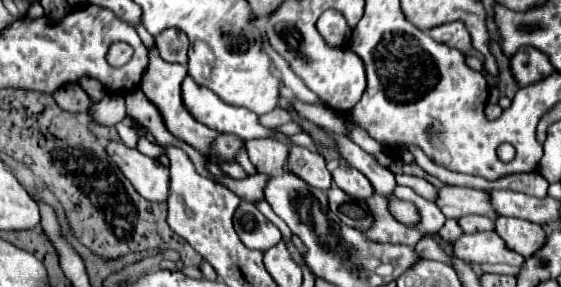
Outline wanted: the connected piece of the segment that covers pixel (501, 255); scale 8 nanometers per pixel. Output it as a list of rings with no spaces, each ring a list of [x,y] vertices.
[[[494,231],[463,234],[454,246],[456,257],[468,264],[508,263],[520,267],[524,257],[506,247],[506,243],[496,237]]]

